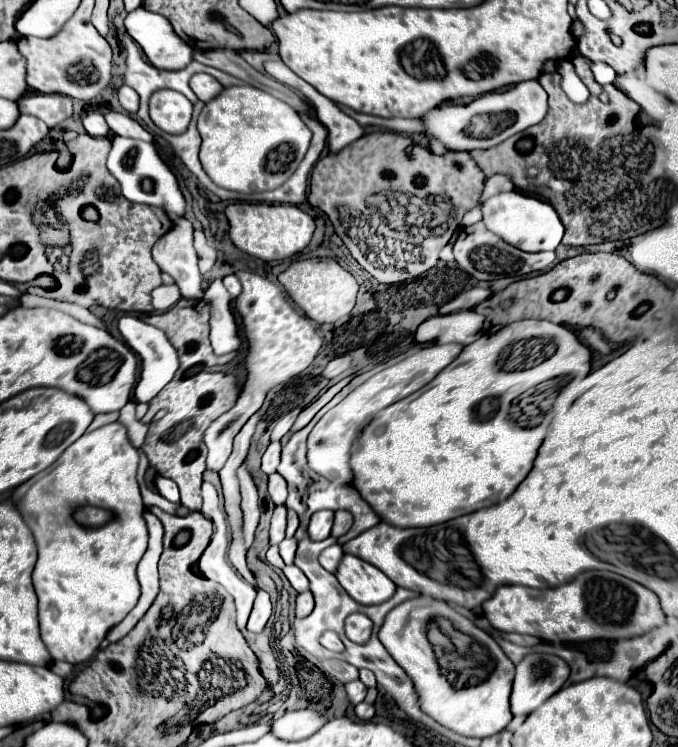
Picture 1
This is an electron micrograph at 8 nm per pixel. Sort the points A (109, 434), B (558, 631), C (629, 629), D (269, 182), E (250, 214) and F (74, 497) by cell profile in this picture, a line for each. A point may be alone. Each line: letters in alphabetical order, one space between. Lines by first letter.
A F
B C
D
E

